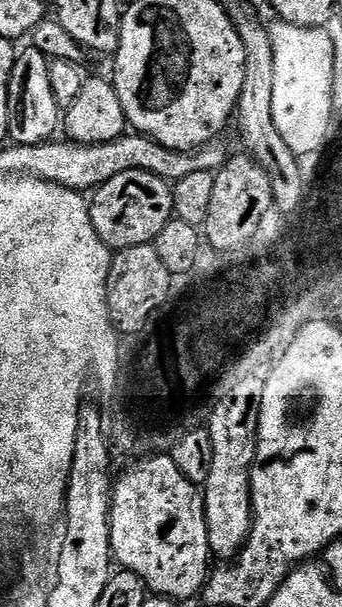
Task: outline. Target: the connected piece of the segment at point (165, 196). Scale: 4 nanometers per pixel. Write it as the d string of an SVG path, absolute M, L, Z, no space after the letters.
M123 171L92 194L89 214L103 243L120 251L156 242L159 231L174 220L170 182L147 171Z

